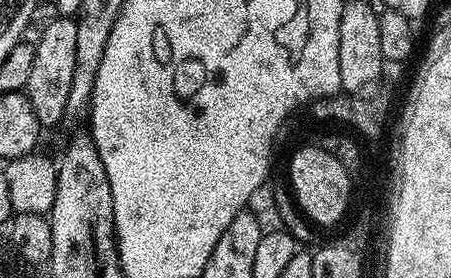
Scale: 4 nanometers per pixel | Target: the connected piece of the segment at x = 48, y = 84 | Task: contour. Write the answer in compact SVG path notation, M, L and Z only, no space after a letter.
M60 16L42 27L43 35L34 43L33 72L27 81L26 96L33 104L40 127L55 126L64 121L69 100L69 87L73 85L73 68L77 64L77 28L74 17Z

